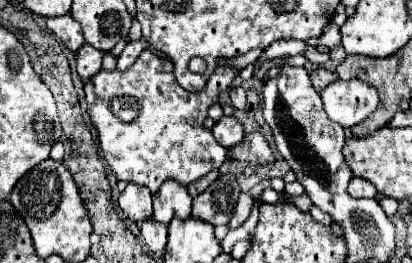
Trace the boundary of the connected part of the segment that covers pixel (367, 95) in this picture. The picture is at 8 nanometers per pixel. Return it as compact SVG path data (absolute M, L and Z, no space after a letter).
M336 79L320 93L326 115L342 127L354 127L364 121L380 103L376 87L362 79Z

